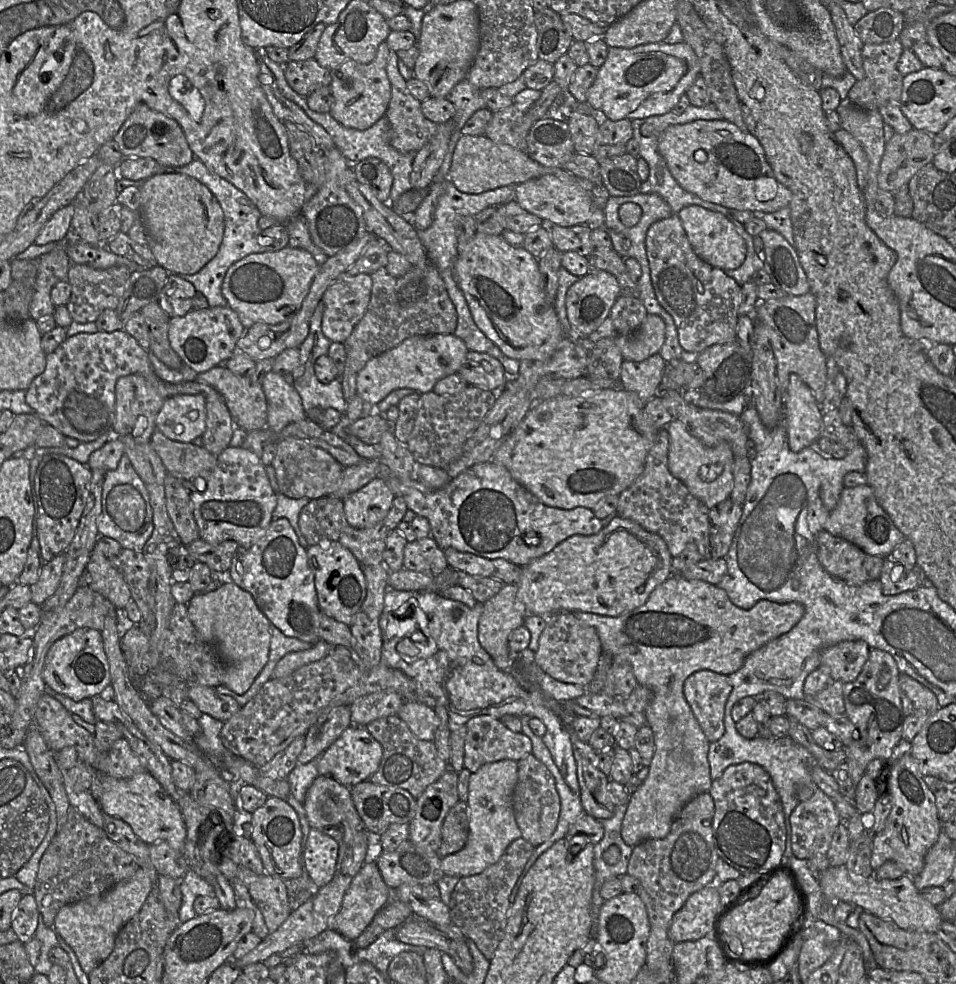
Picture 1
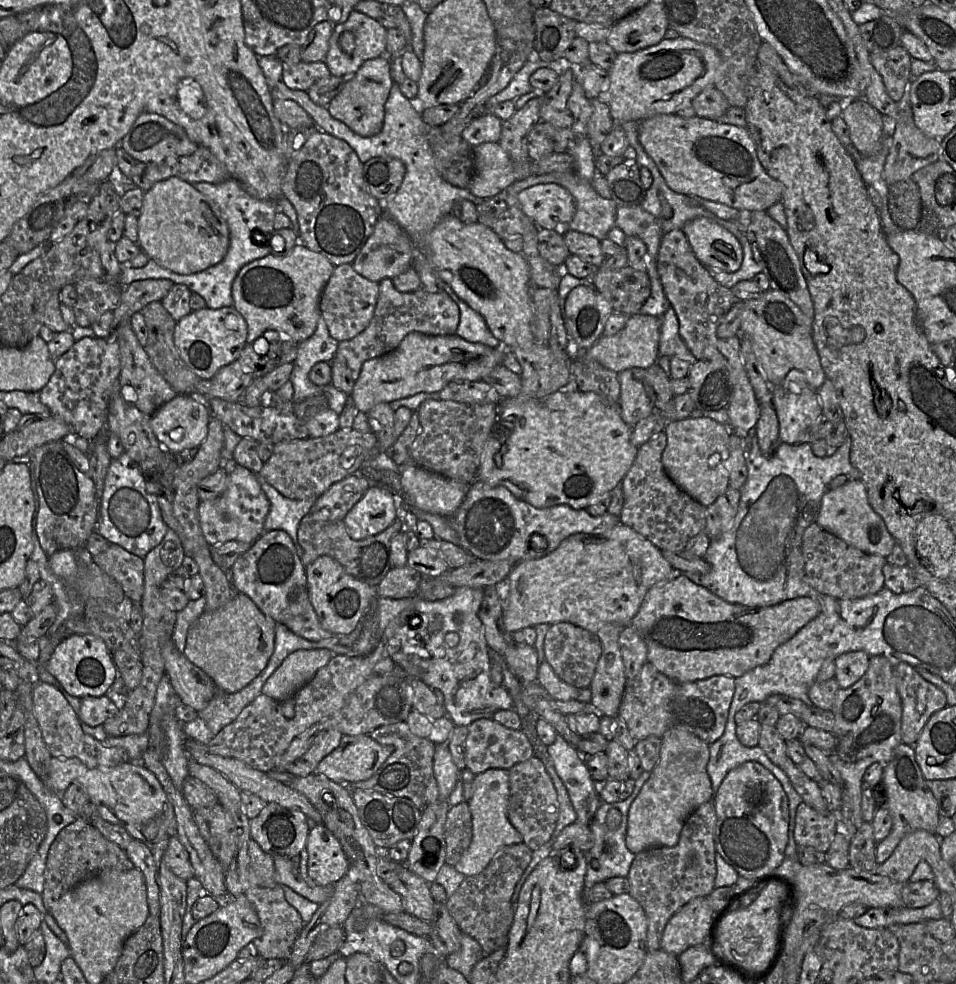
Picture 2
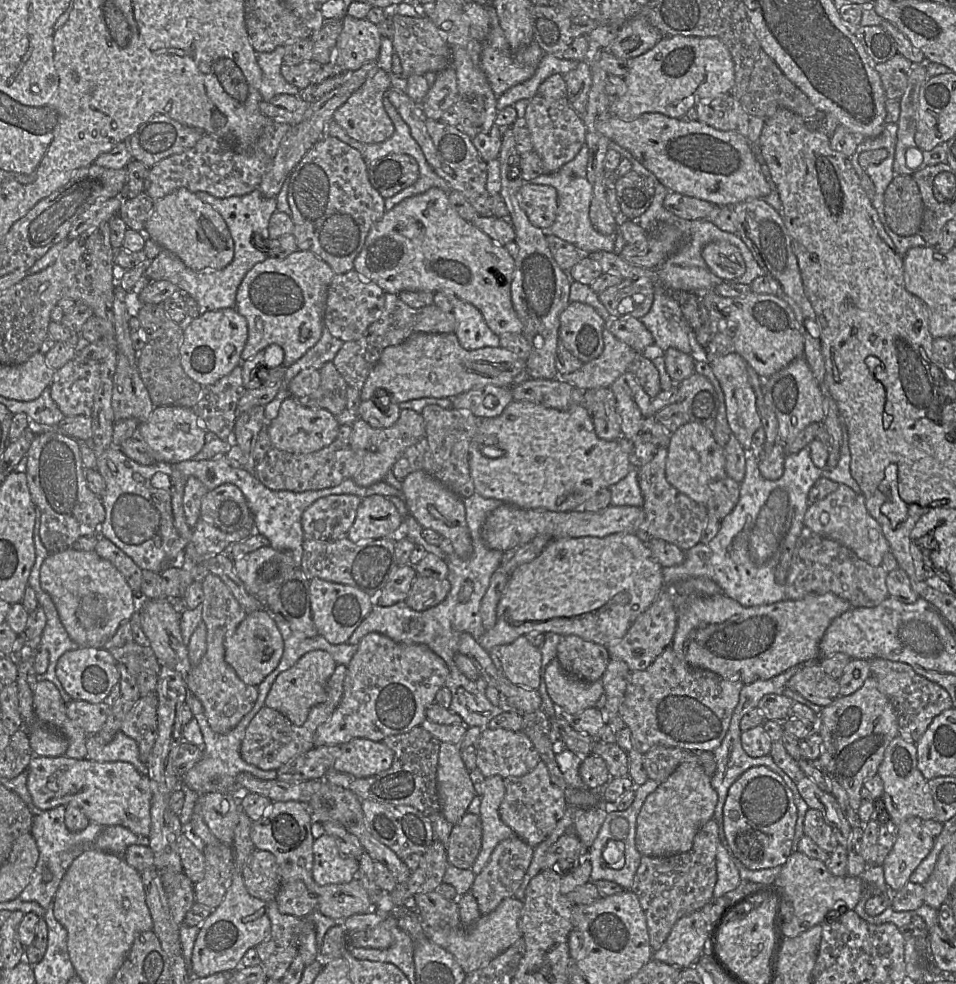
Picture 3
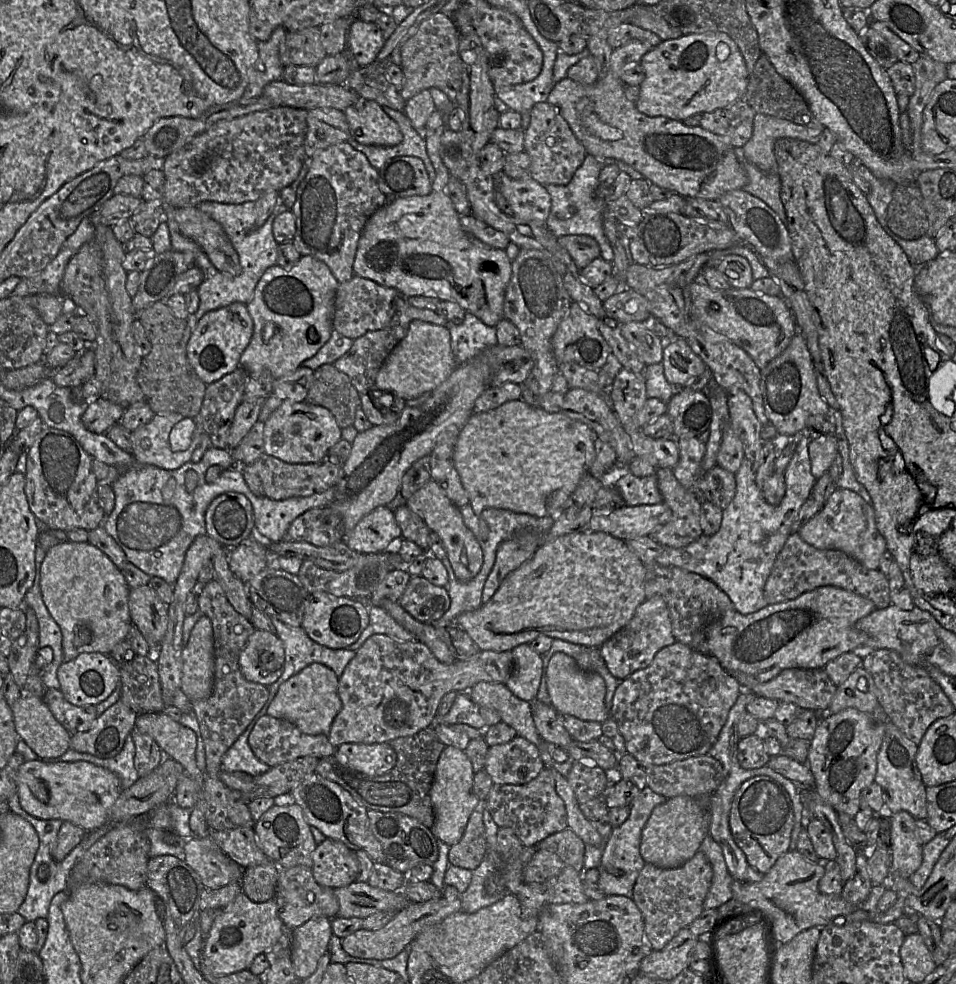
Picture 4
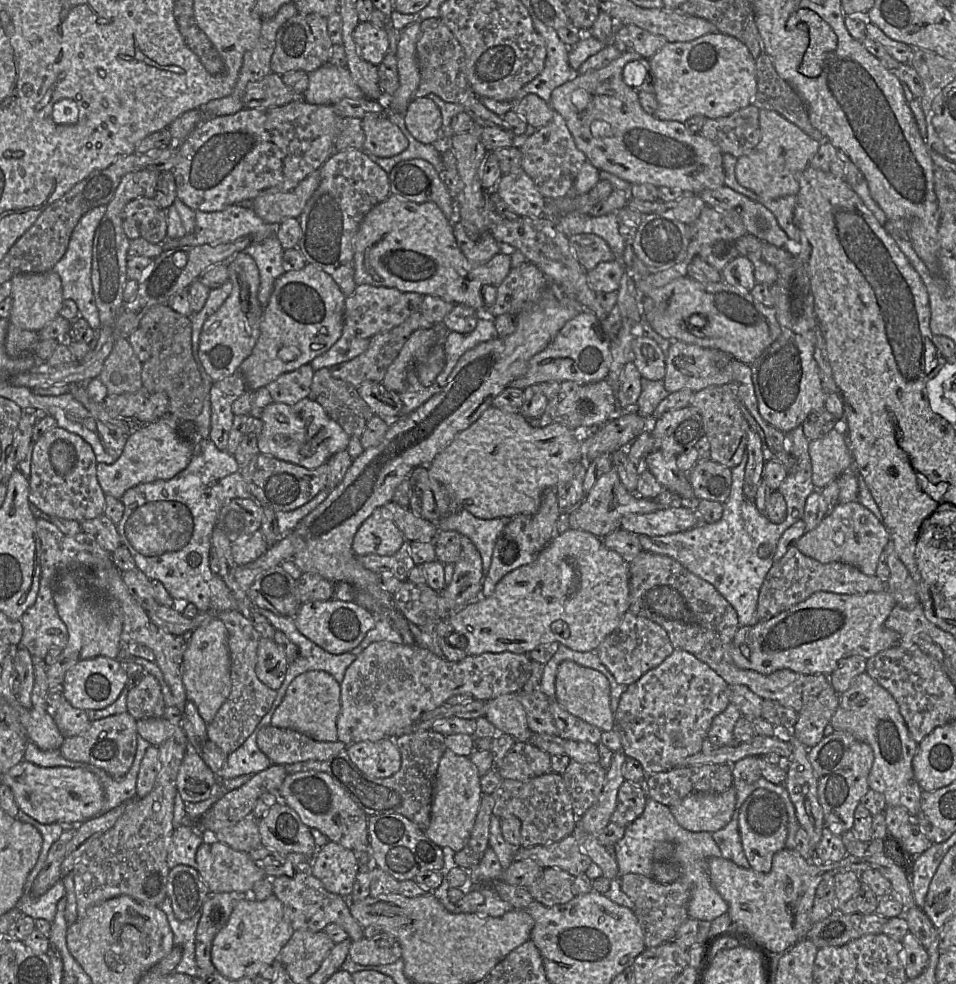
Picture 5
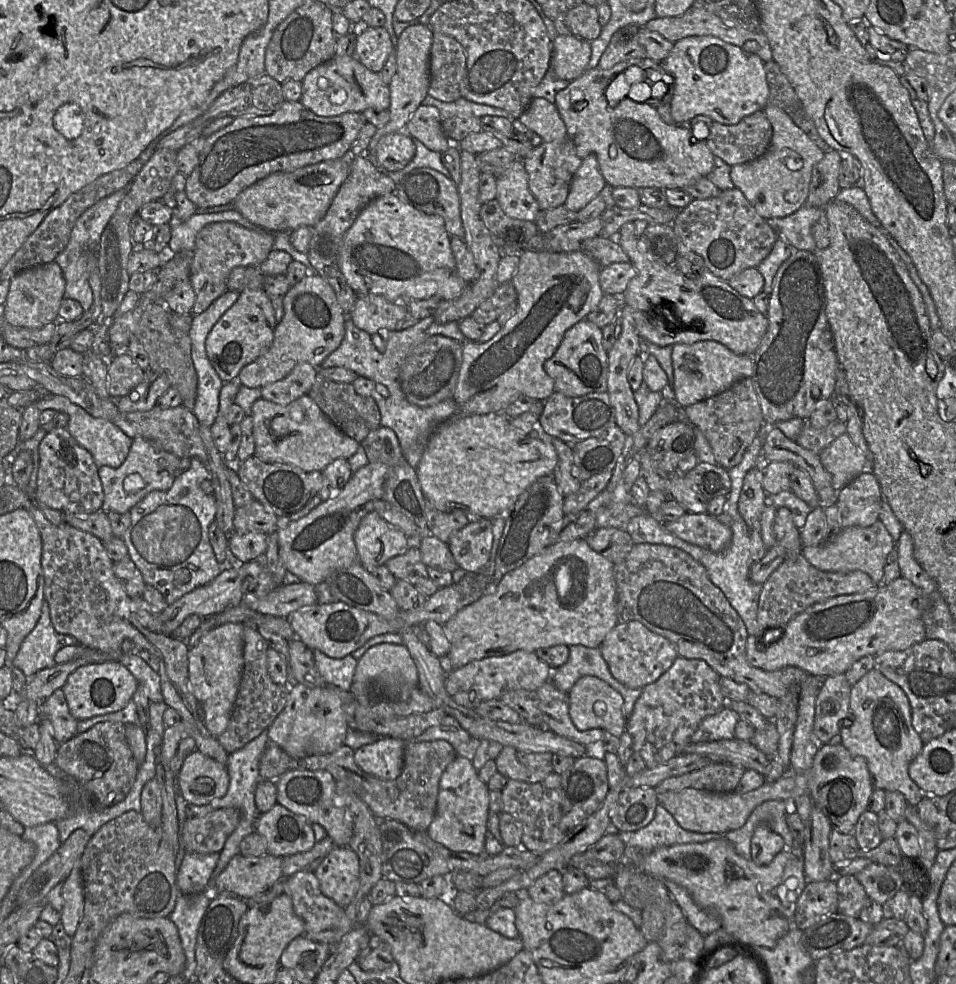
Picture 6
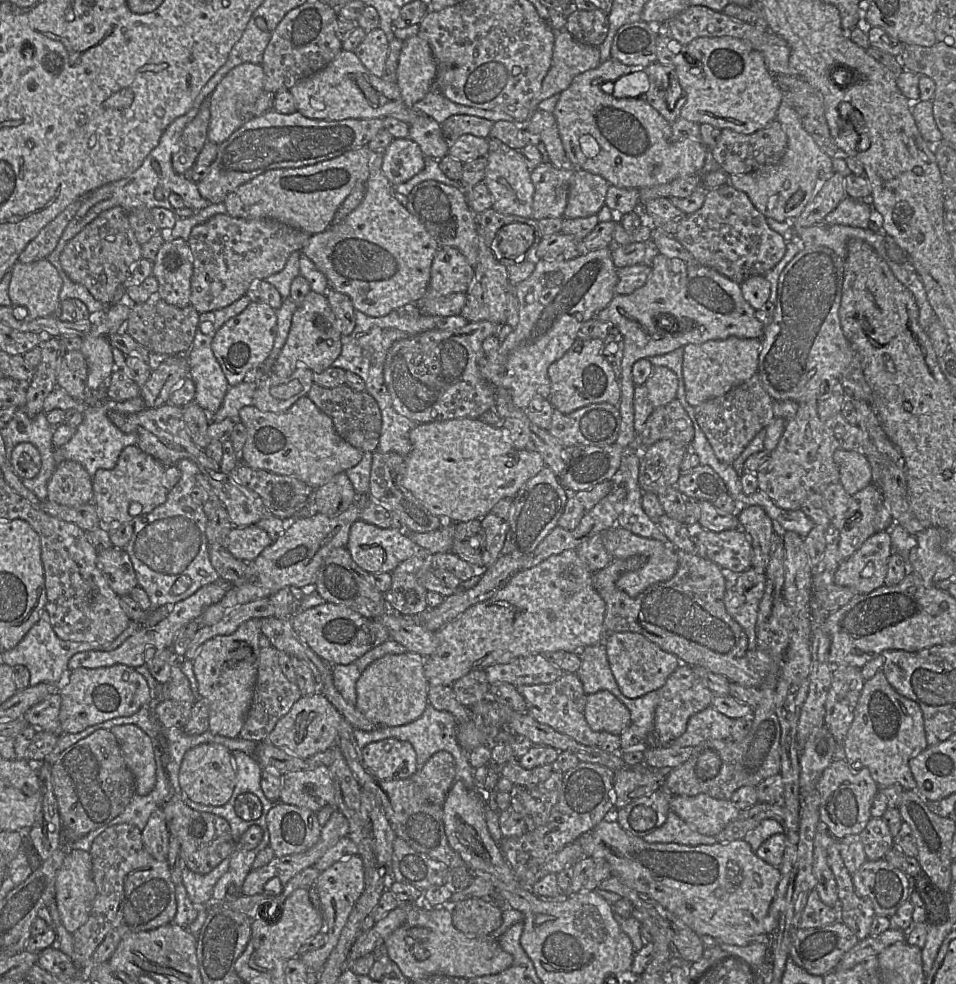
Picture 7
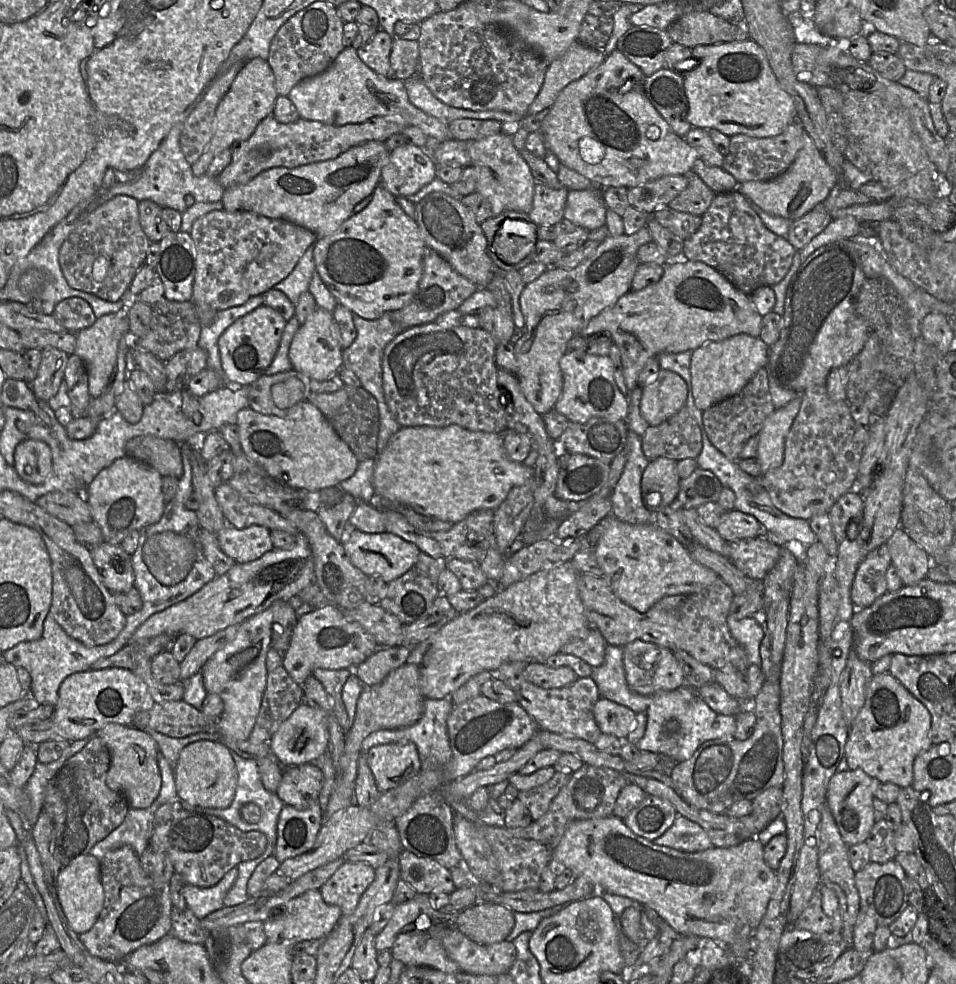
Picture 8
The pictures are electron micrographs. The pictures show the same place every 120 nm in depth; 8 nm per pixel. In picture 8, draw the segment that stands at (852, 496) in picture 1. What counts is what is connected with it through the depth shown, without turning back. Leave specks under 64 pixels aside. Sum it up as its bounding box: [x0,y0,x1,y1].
[851,544,891,609]

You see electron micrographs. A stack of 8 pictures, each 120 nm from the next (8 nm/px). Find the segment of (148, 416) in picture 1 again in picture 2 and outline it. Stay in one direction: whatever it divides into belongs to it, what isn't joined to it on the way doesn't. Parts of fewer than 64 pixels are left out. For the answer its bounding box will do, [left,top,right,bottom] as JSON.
[117,322,178,415]

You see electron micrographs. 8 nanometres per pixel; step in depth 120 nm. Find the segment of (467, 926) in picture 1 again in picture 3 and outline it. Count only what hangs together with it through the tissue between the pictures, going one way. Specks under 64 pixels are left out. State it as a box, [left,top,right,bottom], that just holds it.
[470,836,533,915]

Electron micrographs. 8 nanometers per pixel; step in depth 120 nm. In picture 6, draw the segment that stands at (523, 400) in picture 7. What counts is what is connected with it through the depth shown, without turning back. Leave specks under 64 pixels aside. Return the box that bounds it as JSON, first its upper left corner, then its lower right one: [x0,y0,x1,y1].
[452,250,604,415]

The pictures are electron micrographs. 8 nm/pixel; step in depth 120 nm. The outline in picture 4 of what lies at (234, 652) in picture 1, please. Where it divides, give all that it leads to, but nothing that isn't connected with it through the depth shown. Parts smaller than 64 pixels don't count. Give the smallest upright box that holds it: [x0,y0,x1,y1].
[239,629,285,686]

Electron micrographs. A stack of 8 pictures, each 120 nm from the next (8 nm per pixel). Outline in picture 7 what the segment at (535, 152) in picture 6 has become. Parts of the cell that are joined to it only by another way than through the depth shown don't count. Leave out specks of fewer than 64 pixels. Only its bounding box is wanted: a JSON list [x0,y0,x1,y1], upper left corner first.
[531,161,574,219]

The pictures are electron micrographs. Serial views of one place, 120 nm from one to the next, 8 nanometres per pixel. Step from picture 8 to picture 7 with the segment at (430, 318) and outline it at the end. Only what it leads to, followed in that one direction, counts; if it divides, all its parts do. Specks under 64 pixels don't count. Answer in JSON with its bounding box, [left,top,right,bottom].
[420,248,474,301]

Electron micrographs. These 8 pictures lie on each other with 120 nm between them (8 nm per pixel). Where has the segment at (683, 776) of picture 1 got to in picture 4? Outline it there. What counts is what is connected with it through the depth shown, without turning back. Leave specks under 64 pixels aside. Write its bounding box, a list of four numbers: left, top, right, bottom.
[640,586,876,869]

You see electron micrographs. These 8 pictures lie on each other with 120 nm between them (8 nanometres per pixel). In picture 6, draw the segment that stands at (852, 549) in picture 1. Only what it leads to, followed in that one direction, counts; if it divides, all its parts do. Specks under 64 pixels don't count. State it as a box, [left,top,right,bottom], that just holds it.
[753,554,876,638]

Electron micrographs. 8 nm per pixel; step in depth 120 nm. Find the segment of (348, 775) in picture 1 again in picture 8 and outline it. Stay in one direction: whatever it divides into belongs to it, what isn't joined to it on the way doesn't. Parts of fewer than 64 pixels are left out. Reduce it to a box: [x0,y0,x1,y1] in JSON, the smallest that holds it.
[365,742,421,793]

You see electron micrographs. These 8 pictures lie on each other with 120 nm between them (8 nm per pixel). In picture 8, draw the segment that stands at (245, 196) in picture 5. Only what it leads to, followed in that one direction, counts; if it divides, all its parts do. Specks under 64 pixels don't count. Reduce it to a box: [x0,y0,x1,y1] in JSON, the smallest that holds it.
[217,115,407,188]

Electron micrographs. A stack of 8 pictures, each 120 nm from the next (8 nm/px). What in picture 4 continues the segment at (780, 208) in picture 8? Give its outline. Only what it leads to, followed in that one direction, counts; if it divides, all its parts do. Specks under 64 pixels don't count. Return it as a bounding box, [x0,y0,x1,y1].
[743,113,821,174]

